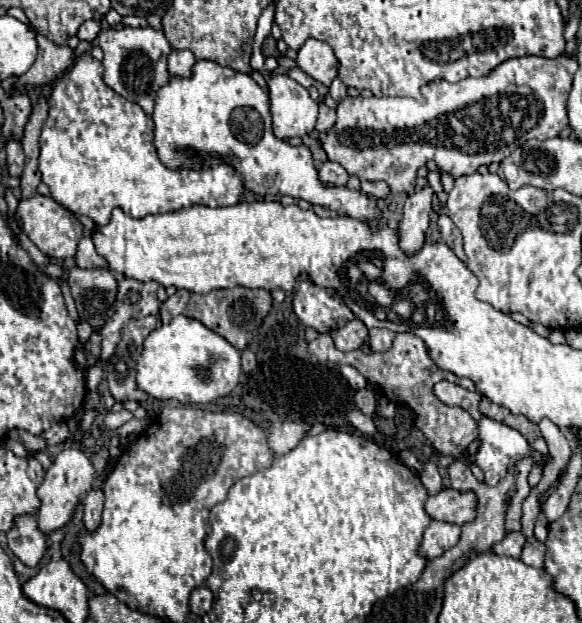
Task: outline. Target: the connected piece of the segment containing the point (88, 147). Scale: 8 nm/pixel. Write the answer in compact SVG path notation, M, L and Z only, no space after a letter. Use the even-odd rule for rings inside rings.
M87 52L79 56L67 74L53 86L49 116L39 144L39 170L53 200L71 212L89 216L99 226L109 222L113 208L121 208L133 218L145 218L149 214L163 214L193 204L211 208L233 206L245 192L245 184L241 176L237 176L237 170L229 160L221 160L221 156L209 156L207 166L203 168L165 168L153 146L153 118L145 114L139 104L115 94L103 82L103 64Z

